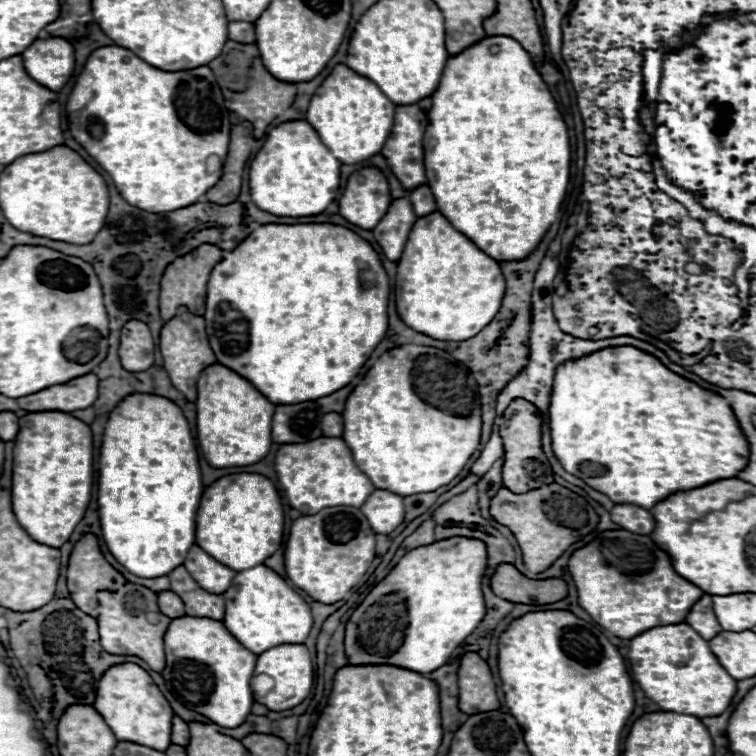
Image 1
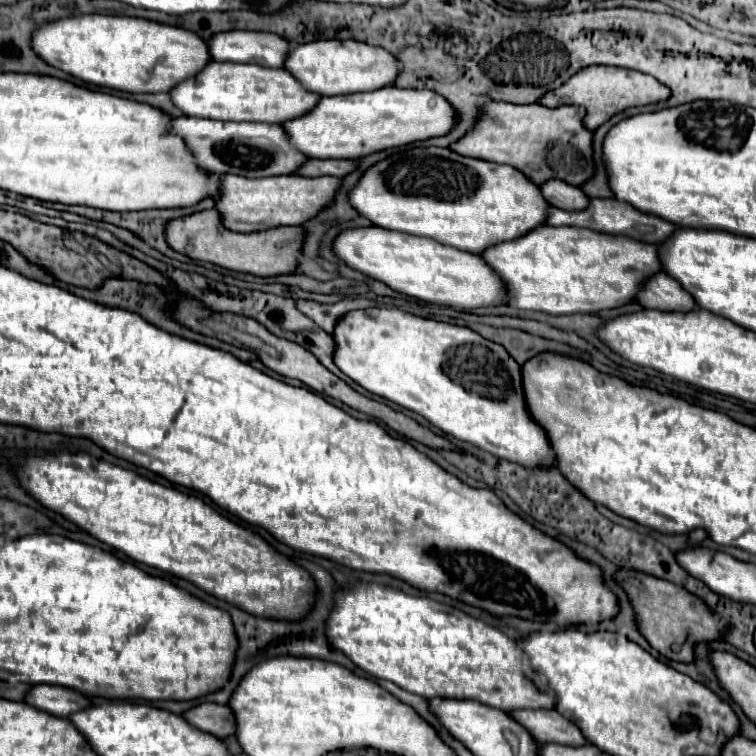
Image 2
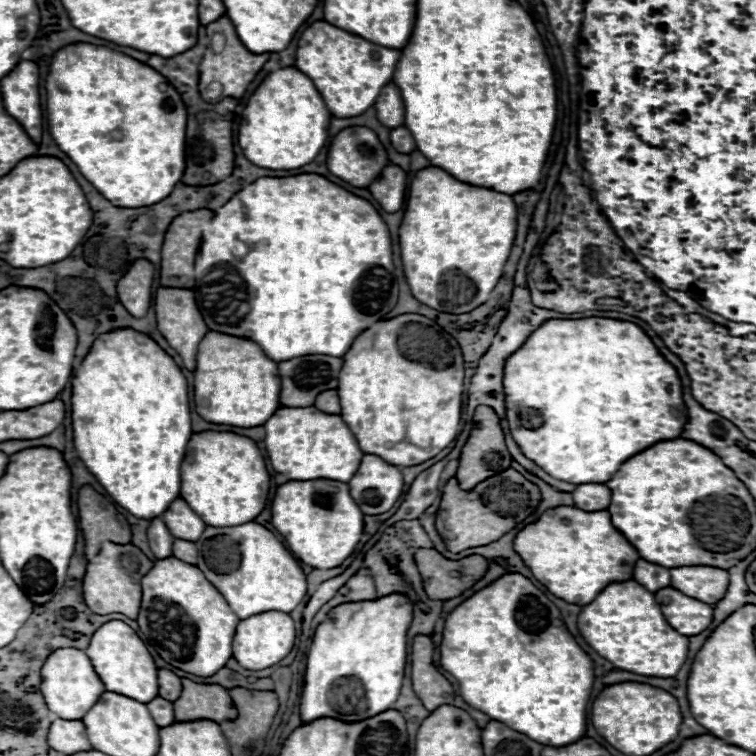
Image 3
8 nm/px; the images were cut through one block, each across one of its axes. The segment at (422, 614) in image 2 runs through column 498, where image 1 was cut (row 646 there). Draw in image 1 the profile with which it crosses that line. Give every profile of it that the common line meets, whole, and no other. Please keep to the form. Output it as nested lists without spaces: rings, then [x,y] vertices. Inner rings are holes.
[[[688,624],[658,626],[630,640],[630,670],[650,700],[664,712],[688,716],[720,716],[736,694],[736,680],[718,664],[708,642],[700,638]]]

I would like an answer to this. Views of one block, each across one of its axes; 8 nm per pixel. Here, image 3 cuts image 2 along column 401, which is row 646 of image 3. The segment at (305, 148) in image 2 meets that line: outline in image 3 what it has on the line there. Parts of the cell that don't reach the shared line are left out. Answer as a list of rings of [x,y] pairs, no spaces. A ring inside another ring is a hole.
[[[112,620],[112,622],[102,624],[102,628],[94,632],[90,646],[86,648],[86,654],[96,674],[104,682],[106,690],[124,694],[144,704],[150,702],[154,696],[158,696],[158,678],[156,678],[158,668],[154,664],[154,658],[150,656],[144,642],[138,638],[138,634],[122,620]]]

